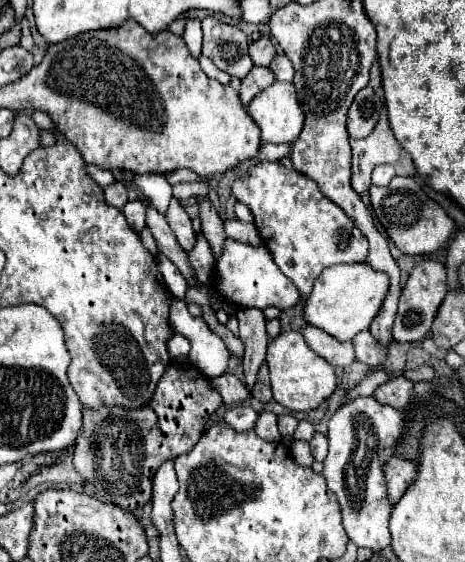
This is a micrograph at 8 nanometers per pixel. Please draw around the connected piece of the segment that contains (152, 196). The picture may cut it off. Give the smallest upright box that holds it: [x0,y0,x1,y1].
[134,173,172,213]

